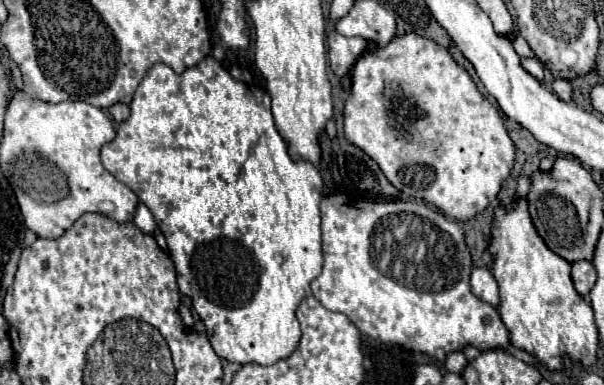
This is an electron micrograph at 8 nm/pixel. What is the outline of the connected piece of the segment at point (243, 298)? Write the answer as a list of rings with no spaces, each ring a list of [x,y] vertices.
[[[207,55],[195,67],[187,67],[181,75],[175,73],[165,63],[153,65],[149,69],[149,73],[143,77],[143,81],[139,83],[129,109],[131,109],[129,119],[119,123],[115,139],[105,143],[101,149],[103,167],[113,177],[123,181],[139,197],[139,201],[143,201],[149,207],[149,211],[153,213],[161,233],[167,239],[169,255],[175,261],[179,291],[193,301],[193,309],[205,323],[207,339],[211,341],[215,353],[227,361],[235,361],[241,365],[243,363],[273,365],[275,361],[289,357],[293,353],[293,347],[297,347],[297,343],[301,339],[301,329],[299,329],[299,321],[295,317],[295,309],[301,303],[301,299],[311,295],[309,283],[321,273],[321,267],[323,267],[321,227],[319,227],[319,223],[321,223],[319,221],[319,201],[321,201],[323,179],[321,179],[317,167],[313,163],[309,163],[307,159],[295,161],[289,155],[289,145],[277,131],[275,119],[271,115],[271,97],[267,91],[233,79],[231,73],[227,69],[223,69],[221,63],[213,55]]]

